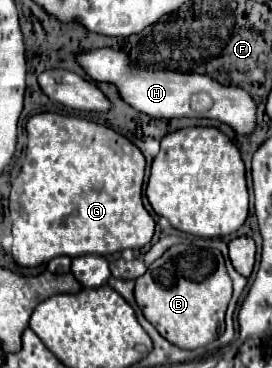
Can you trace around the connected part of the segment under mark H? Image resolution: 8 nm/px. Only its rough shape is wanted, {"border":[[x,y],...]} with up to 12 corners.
{"border":[[121,50],[77,56],[153,118],[211,118],[239,134],[255,102],[203,74],[131,68]]}

